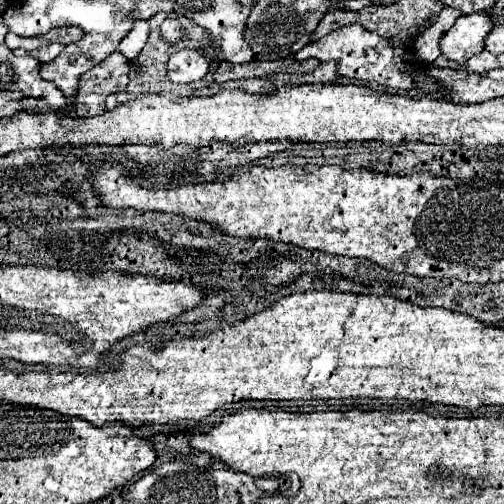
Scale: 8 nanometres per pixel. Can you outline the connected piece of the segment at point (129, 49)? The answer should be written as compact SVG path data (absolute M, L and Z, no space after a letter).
M142 19L136 21L134 27L132 27L132 31L120 41L118 51L120 51L126 59L134 59L134 57L142 51L148 35L150 35L150 25L148 25L148 21L142 21Z

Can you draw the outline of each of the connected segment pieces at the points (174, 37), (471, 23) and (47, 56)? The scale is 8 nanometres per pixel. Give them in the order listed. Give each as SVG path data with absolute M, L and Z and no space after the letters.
M166 19L164 23L162 23L162 27L160 27L160 35L162 35L162 39L166 41L166 43L178 43L180 39L182 39L182 35L184 35L184 27L176 21L176 19Z
M488 11L460 15L454 27L442 37L442 55L460 65L466 63L472 55L484 51L484 41L488 37L488 31L494 29L494 25L496 21L490 17Z
M50 43L50 45L44 45L44 47L36 49L36 51L30 51L30 55L36 57L40 63L48 63L48 61L52 61L62 49L64 49L62 43Z

